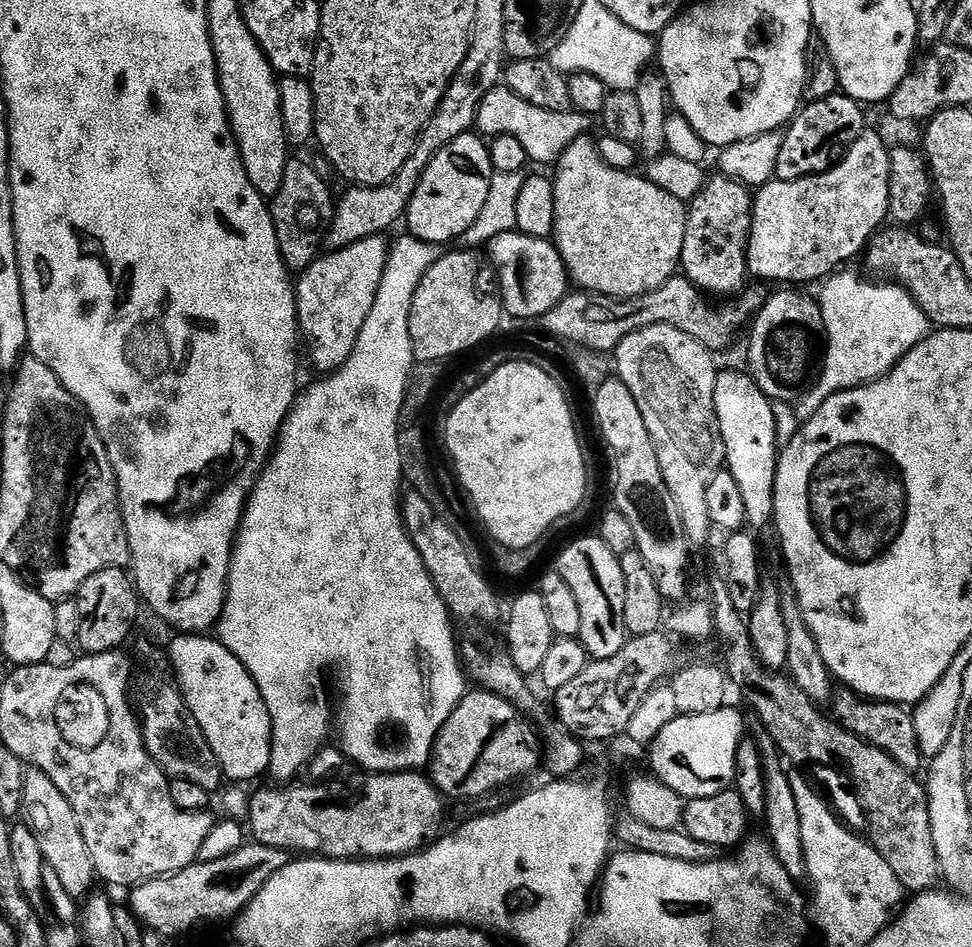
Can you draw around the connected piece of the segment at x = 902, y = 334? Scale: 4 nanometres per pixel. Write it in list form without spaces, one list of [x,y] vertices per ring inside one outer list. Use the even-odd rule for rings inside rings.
[[[840,270],[827,277],[823,285],[825,288],[821,290],[820,296],[818,295],[818,303],[824,319],[826,351],[816,383],[799,400],[795,401],[794,407],[787,400],[777,400],[772,405],[777,445],[783,446],[795,440],[801,430],[802,422],[809,420],[834,394],[881,380],[907,352],[914,350],[914,346],[918,346],[918,342],[922,342],[925,336],[929,335],[930,325],[926,314],[905,288],[891,282],[863,280],[862,277],[848,271]]]

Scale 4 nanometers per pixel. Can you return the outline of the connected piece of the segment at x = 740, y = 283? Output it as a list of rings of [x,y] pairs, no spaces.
[[[713,174],[705,179],[702,190],[698,190],[695,198],[687,201],[688,217],[686,218],[686,234],[682,238],[680,268],[691,284],[709,297],[735,297],[749,283],[748,235],[752,229],[753,199],[753,193],[744,184],[731,180],[729,176]]]

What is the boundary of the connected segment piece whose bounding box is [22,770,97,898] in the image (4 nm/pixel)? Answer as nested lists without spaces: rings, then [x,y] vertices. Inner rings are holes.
[[[28,770],[24,777],[26,786],[22,792],[22,816],[28,827],[34,830],[38,846],[42,846],[45,865],[54,868],[67,894],[73,898],[87,897],[93,891],[92,880],[97,879],[97,874],[90,850],[86,850],[86,838],[82,838],[82,826],[78,822],[78,814],[74,814],[74,806],[70,806],[66,794],[62,794],[62,790],[58,790],[46,774]]]

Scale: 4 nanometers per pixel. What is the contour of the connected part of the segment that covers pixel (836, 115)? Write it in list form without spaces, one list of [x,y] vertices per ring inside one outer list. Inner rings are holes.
[[[843,94],[805,103],[792,117],[784,132],[775,179],[801,180],[807,176],[820,176],[828,171],[837,157],[866,131],[863,111],[865,109],[859,100]]]

